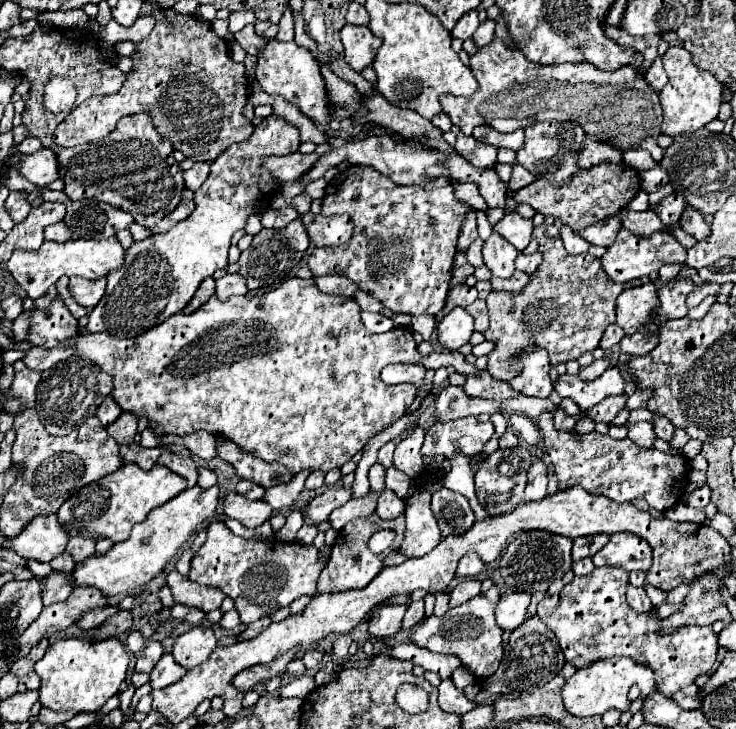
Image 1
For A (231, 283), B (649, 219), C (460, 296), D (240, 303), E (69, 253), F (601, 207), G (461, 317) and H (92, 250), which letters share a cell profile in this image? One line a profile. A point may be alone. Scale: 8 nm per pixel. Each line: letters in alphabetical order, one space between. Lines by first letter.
A
B
C
D
E H
F
G

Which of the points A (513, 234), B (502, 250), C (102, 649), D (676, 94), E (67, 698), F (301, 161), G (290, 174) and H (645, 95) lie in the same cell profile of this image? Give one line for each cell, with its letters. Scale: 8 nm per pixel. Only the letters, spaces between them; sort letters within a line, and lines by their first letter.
A
B
C E
D
F G
H

